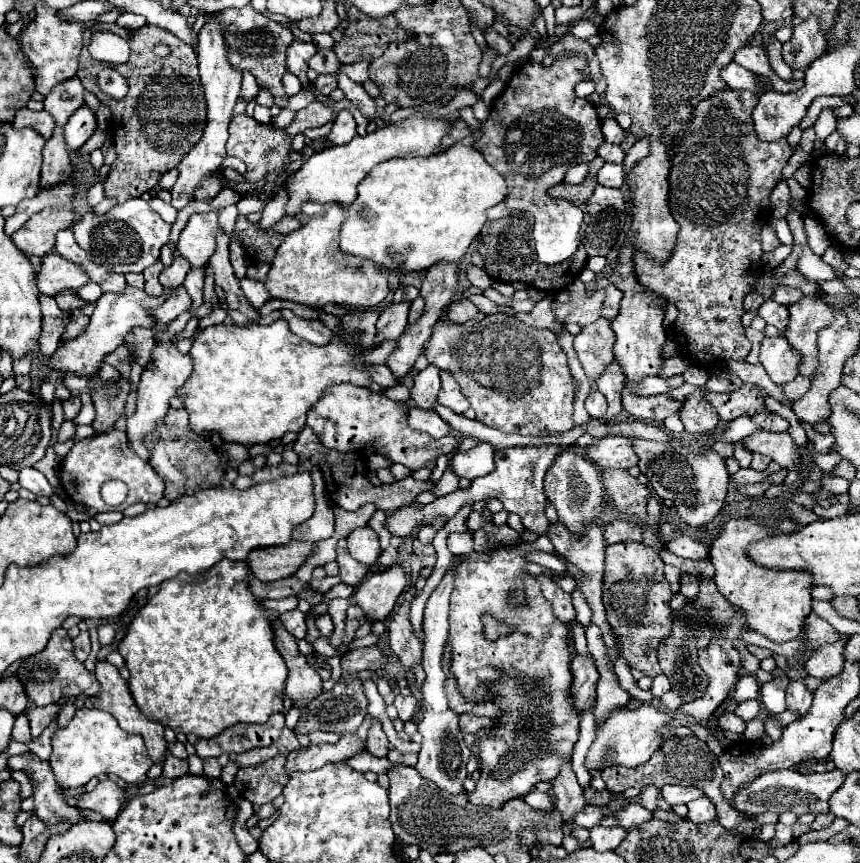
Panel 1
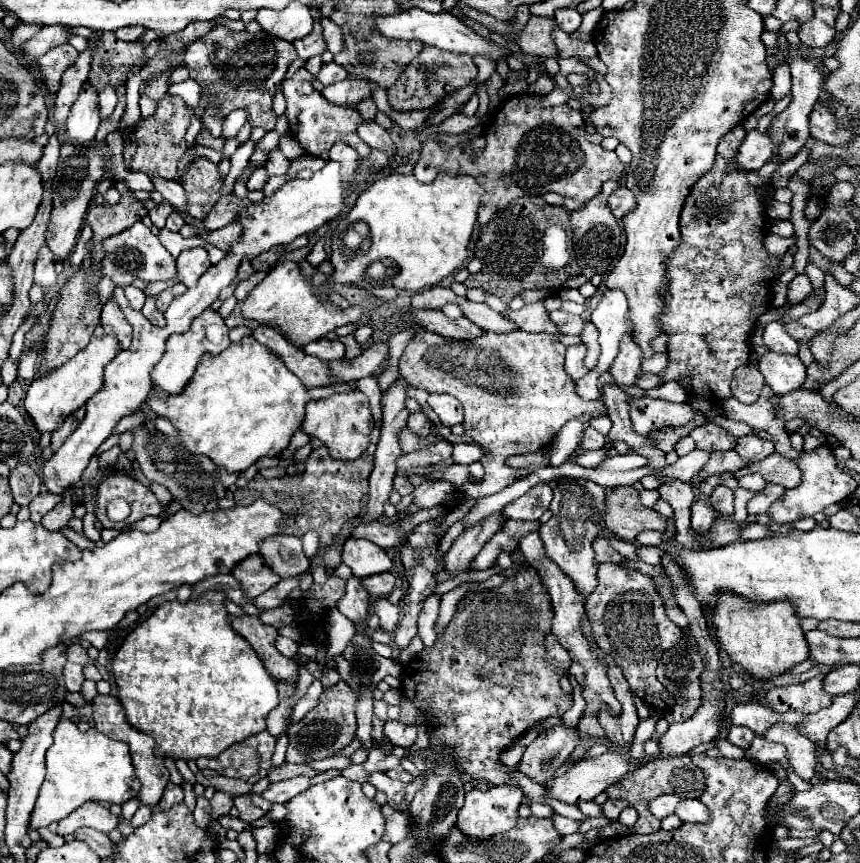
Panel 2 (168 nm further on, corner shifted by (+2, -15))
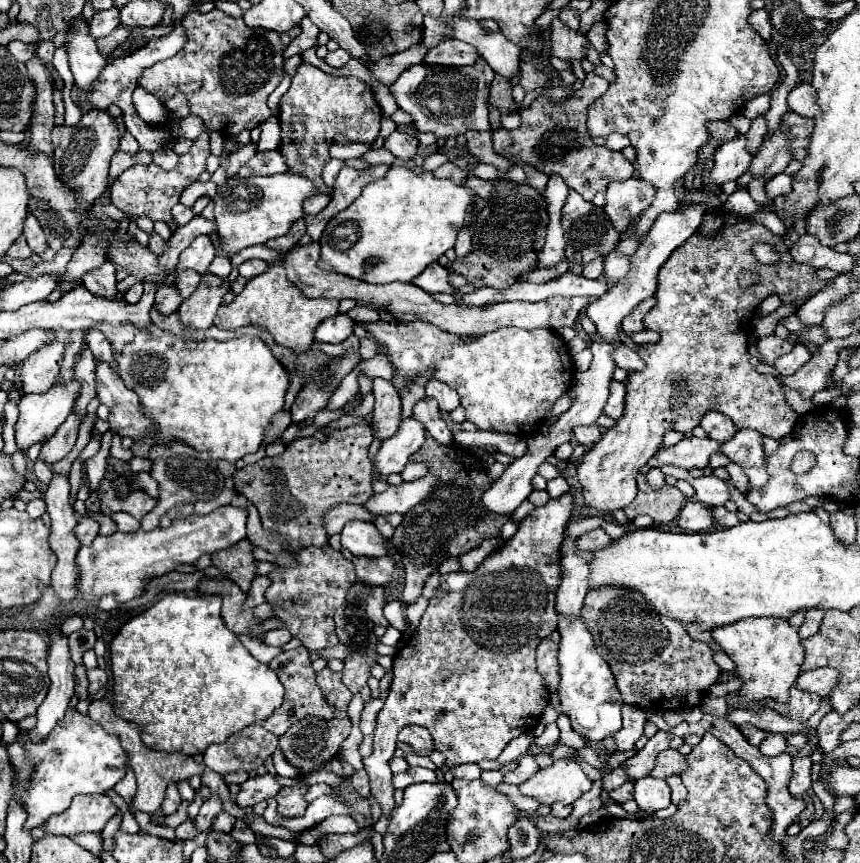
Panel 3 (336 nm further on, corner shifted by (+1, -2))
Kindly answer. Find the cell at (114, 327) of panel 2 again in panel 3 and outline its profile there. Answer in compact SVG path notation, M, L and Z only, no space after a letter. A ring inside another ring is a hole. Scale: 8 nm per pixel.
M109 260L103 262L101 268L89 270L89 274L85 274L83 284L93 294L99 294L99 296L105 296L105 298L113 298L115 296L115 284L117 284L115 266Z

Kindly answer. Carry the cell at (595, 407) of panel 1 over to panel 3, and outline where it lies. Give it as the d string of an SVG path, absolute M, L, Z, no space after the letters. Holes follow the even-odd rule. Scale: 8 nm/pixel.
M591 424L591 426L577 426L577 428L573 430L573 436L575 436L575 440L577 440L579 444L583 444L583 446L593 446L593 444L601 438L601 430L599 430L599 426L595 426L595 424Z

